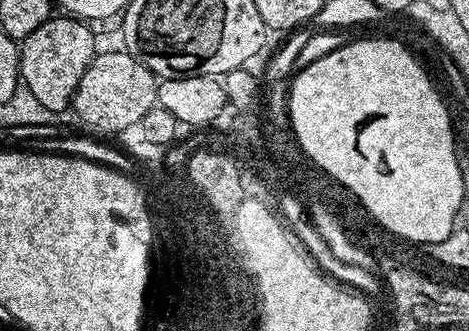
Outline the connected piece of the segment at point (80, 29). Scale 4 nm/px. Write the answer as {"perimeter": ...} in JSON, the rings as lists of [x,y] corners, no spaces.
{"perimeter":[[[51,17],[19,43],[19,79],[24,90],[35,93],[36,99],[54,113],[72,104],[79,81],[83,81],[83,73],[87,73],[87,65],[91,65],[99,51],[93,40],[93,27],[88,22],[76,17],[63,18]]]}

